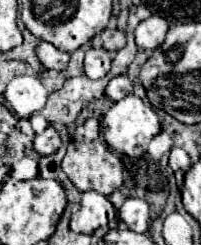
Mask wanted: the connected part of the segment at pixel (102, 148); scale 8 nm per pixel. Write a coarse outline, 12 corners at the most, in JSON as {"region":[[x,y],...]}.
{"region":[[97,119],[75,127],[61,167],[79,191],[109,197],[123,163]]}

